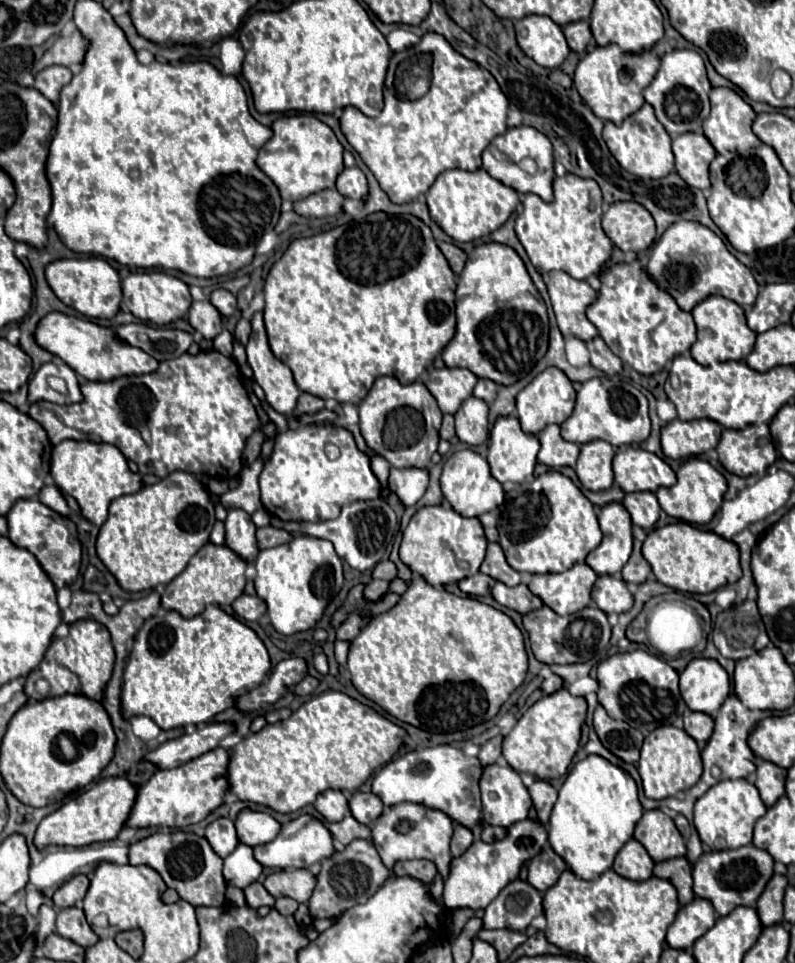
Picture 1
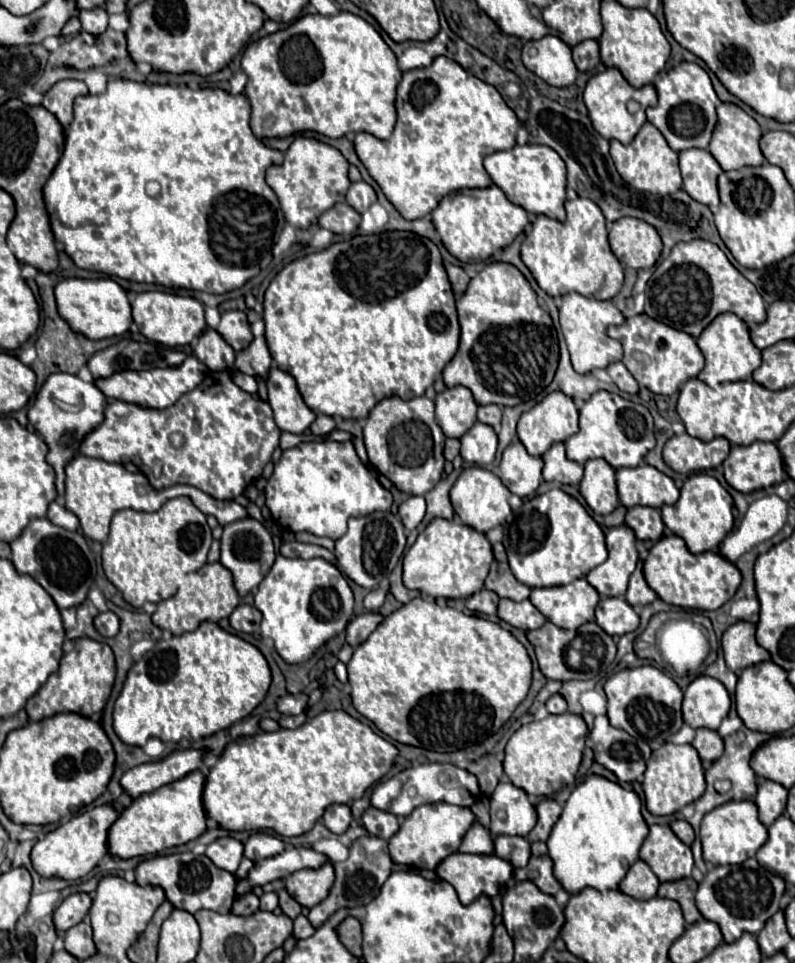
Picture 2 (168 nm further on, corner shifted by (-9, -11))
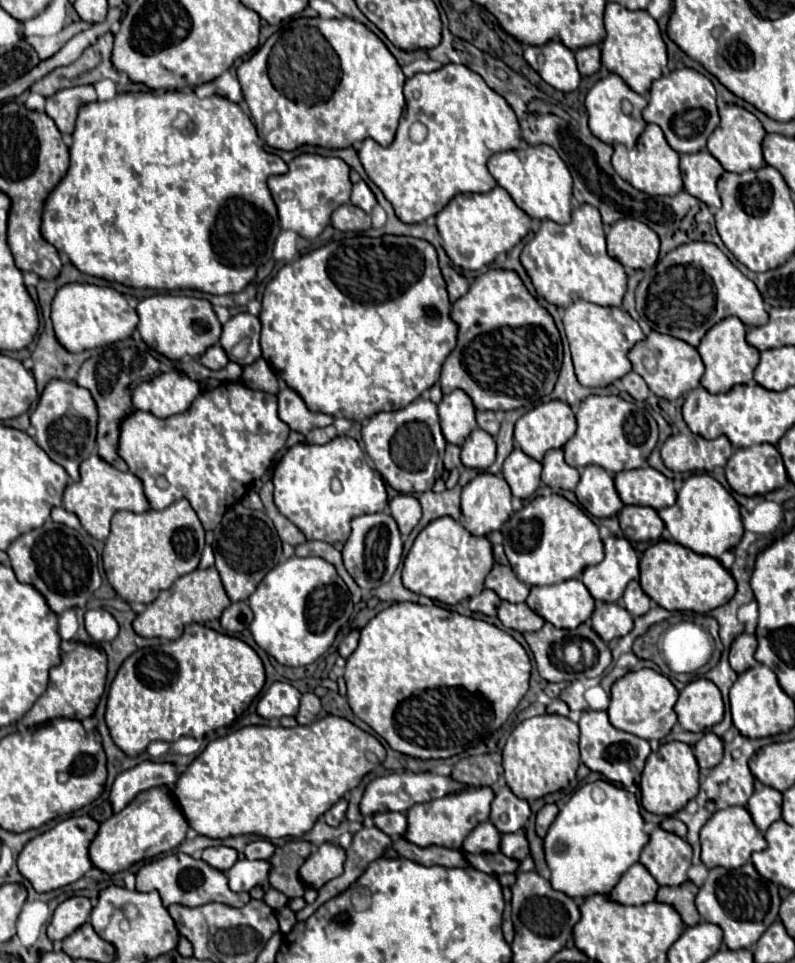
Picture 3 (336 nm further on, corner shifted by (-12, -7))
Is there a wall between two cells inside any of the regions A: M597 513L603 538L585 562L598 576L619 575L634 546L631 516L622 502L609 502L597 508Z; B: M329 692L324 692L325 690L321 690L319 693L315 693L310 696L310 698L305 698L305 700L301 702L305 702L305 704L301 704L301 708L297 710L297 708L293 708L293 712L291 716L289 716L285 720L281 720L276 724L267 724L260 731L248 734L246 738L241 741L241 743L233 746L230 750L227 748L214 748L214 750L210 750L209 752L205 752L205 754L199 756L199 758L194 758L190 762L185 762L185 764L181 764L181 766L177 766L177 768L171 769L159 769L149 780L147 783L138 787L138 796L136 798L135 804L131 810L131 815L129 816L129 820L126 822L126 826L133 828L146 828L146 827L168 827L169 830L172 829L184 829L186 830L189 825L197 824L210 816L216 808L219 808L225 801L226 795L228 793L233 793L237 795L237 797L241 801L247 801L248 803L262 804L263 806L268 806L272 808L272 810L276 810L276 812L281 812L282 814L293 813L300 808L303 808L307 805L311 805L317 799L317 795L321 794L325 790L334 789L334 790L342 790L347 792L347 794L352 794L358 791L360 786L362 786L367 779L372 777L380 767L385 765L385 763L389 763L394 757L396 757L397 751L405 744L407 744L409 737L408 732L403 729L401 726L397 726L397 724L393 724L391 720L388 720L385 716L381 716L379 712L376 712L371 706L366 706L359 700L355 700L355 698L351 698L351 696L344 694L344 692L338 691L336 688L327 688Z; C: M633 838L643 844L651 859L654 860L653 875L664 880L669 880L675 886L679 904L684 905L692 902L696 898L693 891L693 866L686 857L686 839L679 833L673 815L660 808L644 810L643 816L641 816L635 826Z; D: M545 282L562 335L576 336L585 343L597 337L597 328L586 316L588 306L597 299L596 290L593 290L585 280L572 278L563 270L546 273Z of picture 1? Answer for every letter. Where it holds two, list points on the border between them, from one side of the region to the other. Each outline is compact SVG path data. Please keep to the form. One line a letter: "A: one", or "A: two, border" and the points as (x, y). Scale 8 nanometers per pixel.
A: one
B: two, border (230, 750), (230, 760), (226, 769), (230, 792)
C: two, border (685, 856), (679, 855), (655, 863)
D: one

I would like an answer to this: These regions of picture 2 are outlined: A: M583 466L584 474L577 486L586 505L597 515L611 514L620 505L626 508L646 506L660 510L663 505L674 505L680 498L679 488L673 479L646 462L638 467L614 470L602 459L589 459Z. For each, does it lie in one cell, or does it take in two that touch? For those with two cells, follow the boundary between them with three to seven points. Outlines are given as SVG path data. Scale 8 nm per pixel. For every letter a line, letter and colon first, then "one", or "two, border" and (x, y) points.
A: two, border (615, 470), (615, 486), (620, 504)

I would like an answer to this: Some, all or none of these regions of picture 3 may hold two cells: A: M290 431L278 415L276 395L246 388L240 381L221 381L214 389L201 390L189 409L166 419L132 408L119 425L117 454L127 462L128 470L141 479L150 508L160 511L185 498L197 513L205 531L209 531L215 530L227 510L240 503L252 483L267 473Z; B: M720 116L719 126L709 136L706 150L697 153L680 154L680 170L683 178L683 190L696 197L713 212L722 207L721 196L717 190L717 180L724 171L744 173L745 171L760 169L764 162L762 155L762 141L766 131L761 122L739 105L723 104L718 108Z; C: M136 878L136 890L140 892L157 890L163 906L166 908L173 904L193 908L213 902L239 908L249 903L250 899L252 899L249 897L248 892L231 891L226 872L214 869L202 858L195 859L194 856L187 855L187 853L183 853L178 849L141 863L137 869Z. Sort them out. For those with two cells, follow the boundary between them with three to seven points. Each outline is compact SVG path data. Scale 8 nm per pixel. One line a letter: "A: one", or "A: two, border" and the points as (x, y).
A: one
B: two, border (706, 150), (716, 160), (725, 170)
C: one

